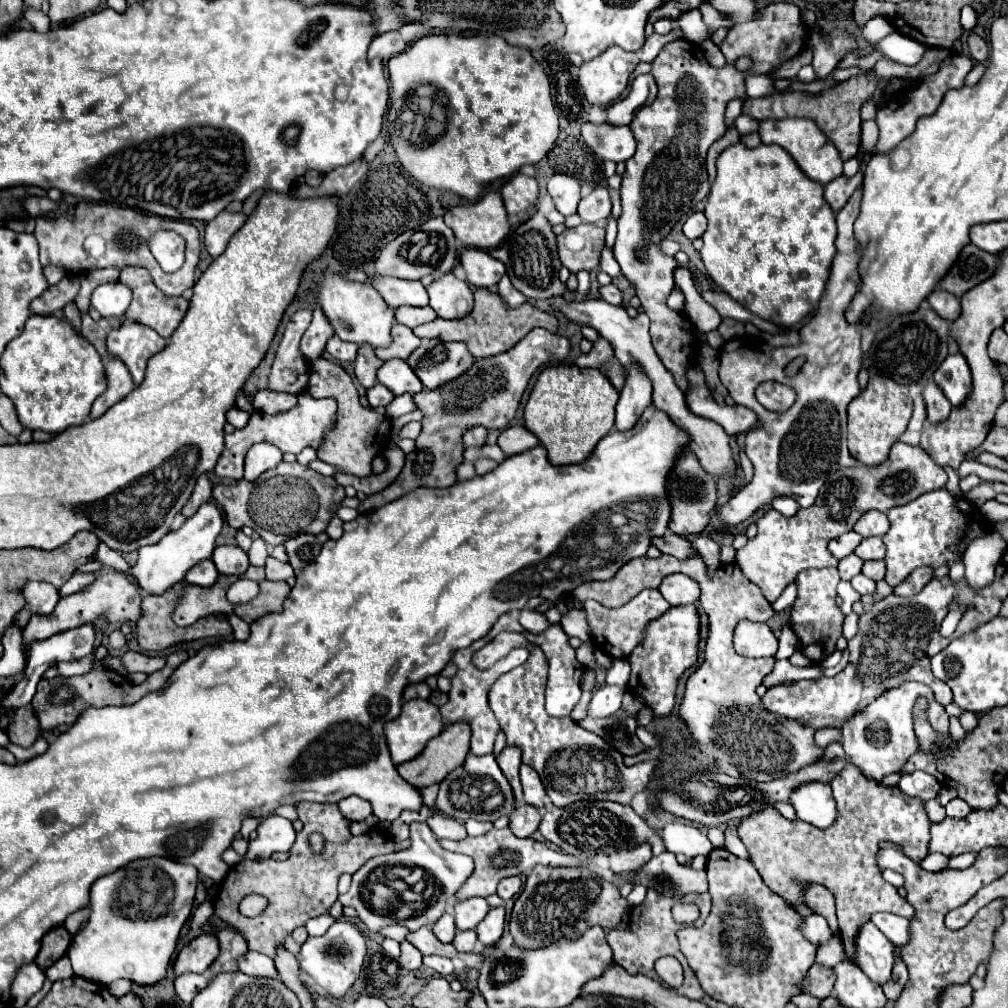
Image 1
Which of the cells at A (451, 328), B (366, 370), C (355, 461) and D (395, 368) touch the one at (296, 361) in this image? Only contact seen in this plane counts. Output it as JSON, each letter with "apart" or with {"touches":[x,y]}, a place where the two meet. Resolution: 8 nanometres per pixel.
{"A":"apart","B":"apart","C":{"touches":[308,376]},"D":"apart"}

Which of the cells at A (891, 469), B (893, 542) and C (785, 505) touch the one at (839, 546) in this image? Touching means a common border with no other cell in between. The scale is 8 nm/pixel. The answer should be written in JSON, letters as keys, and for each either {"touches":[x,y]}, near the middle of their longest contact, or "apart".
{"A":{"touches":[830,540]},"B":"apart","C":"apart"}

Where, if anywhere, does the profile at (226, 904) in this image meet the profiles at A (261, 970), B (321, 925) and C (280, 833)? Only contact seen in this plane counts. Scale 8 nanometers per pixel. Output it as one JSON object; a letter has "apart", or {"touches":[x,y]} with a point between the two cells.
{"A":{"touches":[261,953]},"B":{"touches":[315,917]},"C":{"touches":[294,841]}}

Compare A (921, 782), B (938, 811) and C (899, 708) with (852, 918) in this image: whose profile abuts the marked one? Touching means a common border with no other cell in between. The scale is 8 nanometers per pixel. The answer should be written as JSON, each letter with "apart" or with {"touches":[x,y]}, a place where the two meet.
{"A":{"touches":[909,795]},"B":{"touches":[926,812]},"C":{"touches":[863,773]}}

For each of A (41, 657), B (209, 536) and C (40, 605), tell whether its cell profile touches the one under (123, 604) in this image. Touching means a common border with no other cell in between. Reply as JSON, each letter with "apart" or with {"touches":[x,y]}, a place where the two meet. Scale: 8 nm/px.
{"A":{"touches":[60,631]},"B":{"touches":[136,581]},"C":{"touches":[49,613]}}

